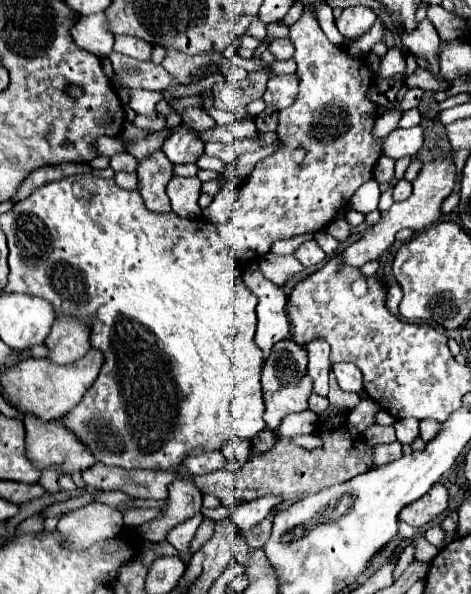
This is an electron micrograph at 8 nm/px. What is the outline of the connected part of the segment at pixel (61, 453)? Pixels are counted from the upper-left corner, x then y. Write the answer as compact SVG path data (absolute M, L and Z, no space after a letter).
M24 416L24 428L26 428L26 458L40 470L50 468L50 466L58 466L60 474L72 474L76 470L86 470L88 466L94 464L94 456L90 454L90 450L86 450L86 446L82 446L78 442L78 438L74 438L74 434L70 434L64 426L60 424L52 424L52 422L42 422L34 416Z

